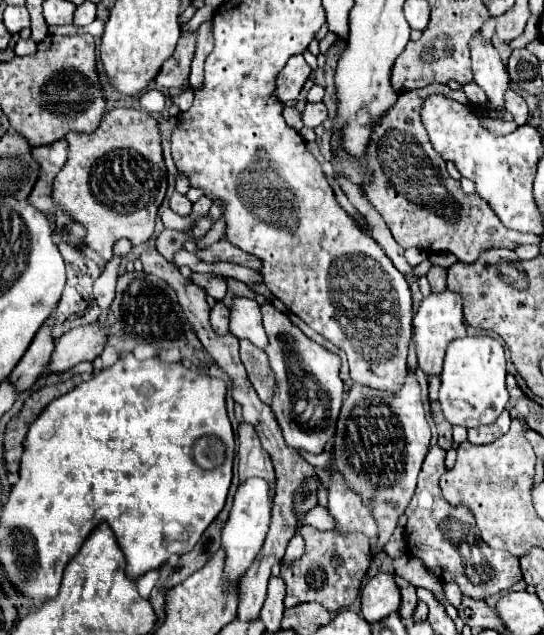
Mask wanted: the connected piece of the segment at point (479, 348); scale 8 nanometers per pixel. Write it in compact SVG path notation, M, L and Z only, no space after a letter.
M465 336L449 344L443 372L441 372L441 390L439 404L445 414L445 420L451 426L477 428L483 424L493 424L499 414L505 410L509 400L505 388L505 350L497 338L491 336Z

